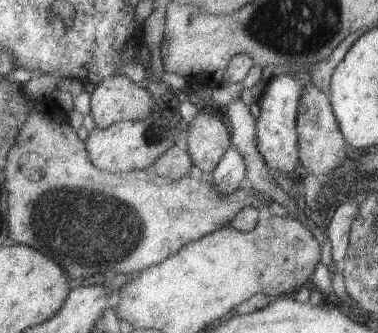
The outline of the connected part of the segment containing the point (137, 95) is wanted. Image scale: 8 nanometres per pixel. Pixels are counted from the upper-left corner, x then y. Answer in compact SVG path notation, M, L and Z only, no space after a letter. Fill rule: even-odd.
M115 73L101 80L91 92L90 115L95 126L104 130L115 122L150 117L153 104L145 88Z

